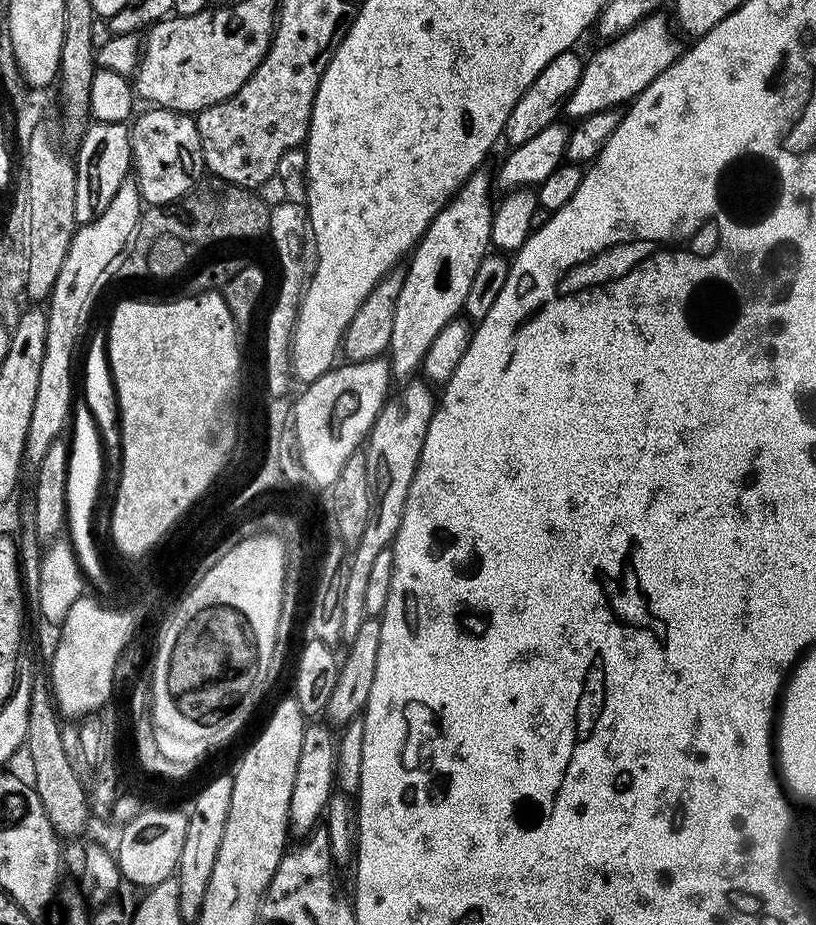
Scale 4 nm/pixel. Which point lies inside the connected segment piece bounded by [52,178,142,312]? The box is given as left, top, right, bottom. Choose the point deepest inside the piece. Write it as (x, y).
(96, 246)

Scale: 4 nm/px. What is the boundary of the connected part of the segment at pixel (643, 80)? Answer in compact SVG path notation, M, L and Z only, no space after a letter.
M660 15L645 16L631 30L611 39L605 43L608 44L605 48L598 49L592 57L584 60L582 78L578 78L578 86L574 86L574 94L570 94L566 105L567 115L572 115L573 121L627 105L644 92L660 72L665 72L671 64L676 63L682 45L676 41L677 33L669 17L667 16L667 20Z

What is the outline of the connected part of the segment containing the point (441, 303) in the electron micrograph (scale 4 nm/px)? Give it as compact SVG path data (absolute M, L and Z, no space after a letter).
M484 170L473 172L444 209L428 223L424 235L412 249L394 309L393 333L386 351L388 367L397 381L421 371L421 364L438 332L461 315L475 271L490 252L494 211L492 192L494 184L490 176L488 180Z

